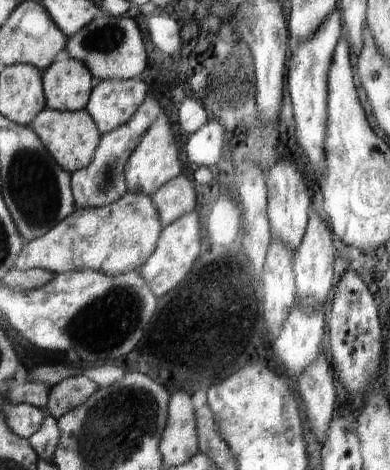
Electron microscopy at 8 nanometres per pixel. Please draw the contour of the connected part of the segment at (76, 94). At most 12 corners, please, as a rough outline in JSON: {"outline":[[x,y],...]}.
{"outline":[[68,58],[46,69],[48,108],[88,109],[92,74]]}

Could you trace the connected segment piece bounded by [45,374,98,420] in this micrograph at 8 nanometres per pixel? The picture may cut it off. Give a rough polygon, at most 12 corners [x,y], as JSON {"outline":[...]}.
{"outline":[[85,374],[49,388],[45,412],[58,420],[97,388]]}

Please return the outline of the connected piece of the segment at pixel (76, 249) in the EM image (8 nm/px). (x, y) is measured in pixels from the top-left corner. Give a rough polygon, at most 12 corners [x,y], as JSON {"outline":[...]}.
{"outline":[[149,195],[74,209],[14,268],[119,275],[164,228]]}

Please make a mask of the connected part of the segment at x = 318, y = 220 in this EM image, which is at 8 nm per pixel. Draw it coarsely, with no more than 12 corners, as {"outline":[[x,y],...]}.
{"outline":[[309,208],[293,271],[298,299],[324,304],[335,258],[332,230]]}

